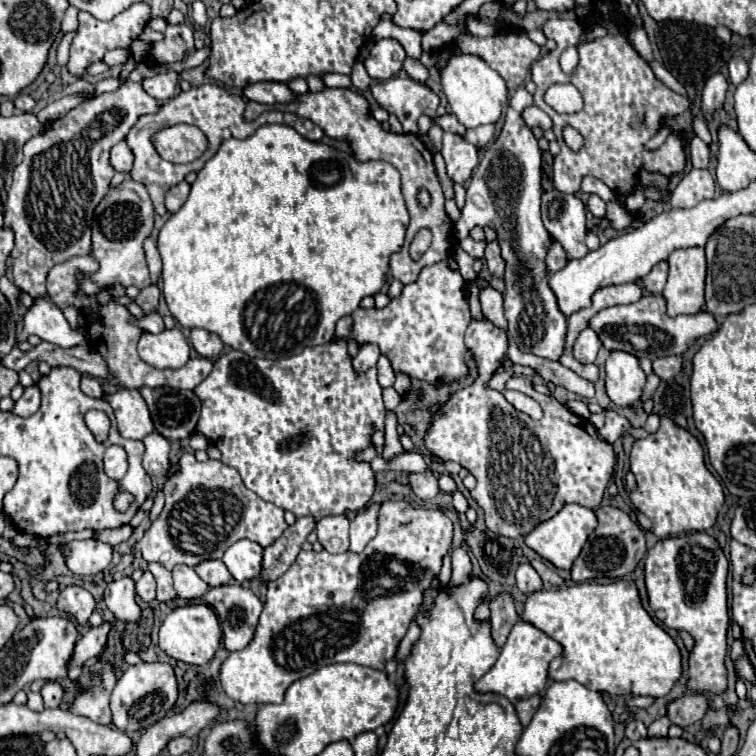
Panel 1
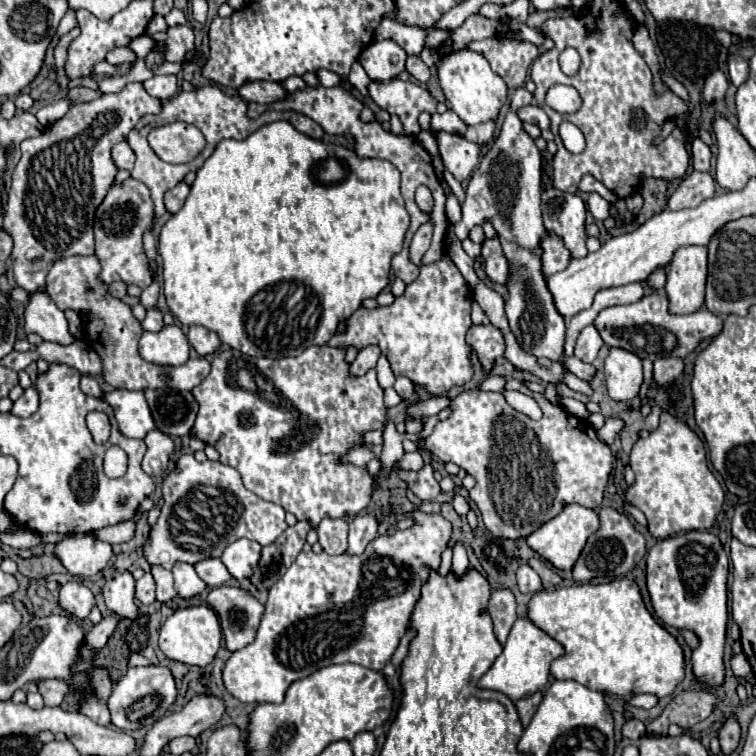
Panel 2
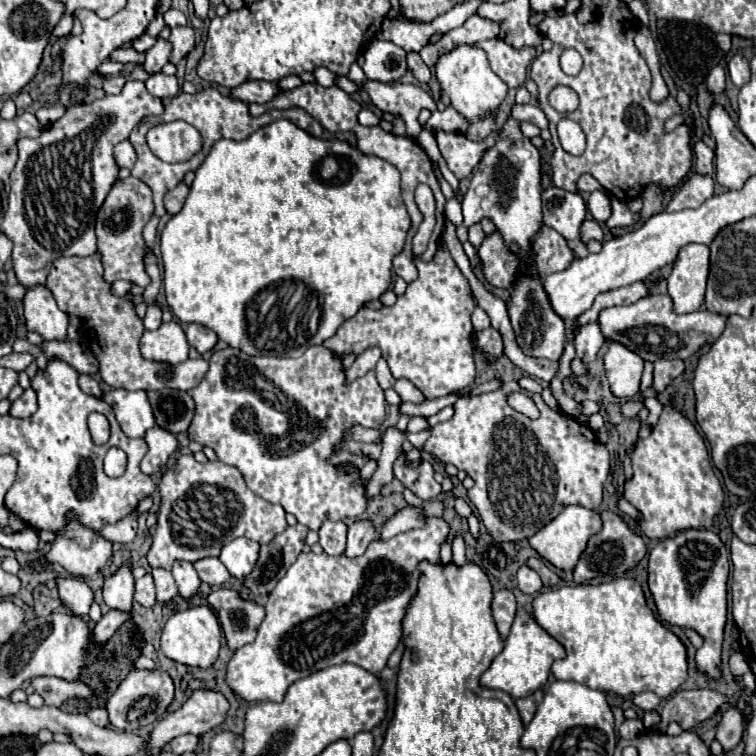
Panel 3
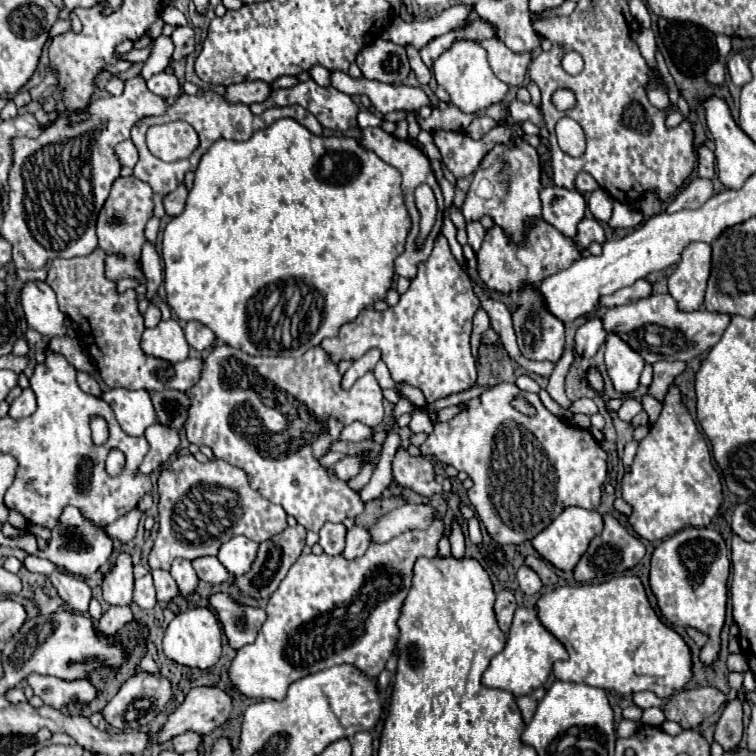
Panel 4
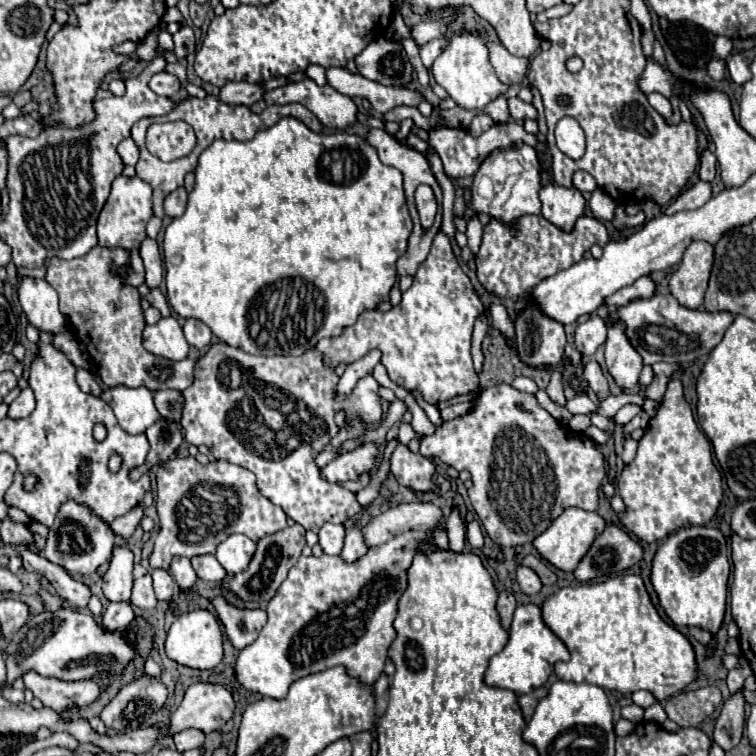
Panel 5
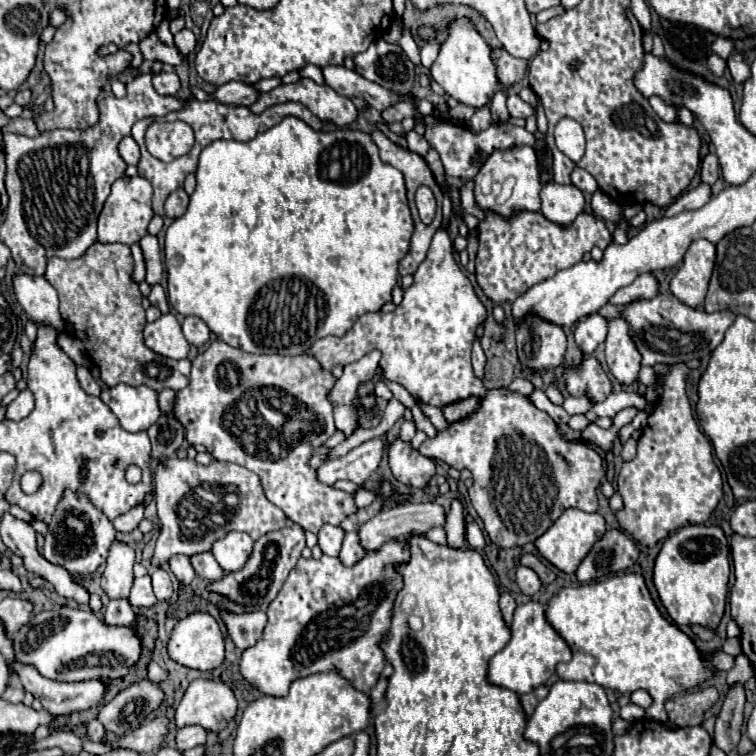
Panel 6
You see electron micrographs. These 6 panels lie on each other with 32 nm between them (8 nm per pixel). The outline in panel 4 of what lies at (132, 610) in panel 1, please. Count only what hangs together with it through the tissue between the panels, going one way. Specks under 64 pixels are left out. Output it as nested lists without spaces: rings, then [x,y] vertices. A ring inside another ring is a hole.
[[[120,554],[110,574],[106,574],[104,584],[104,600],[110,606],[130,606],[134,578],[132,578],[132,558],[128,554]]]

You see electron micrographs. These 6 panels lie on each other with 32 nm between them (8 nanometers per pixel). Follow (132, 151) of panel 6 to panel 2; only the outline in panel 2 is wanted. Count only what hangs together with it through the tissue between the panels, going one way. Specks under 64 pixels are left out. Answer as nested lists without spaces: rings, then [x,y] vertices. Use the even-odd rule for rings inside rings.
[[[122,140],[122,142],[118,142],[114,148],[112,148],[112,162],[114,162],[114,166],[118,168],[118,170],[132,170],[132,166],[134,166],[134,160],[136,160],[136,156],[134,156],[134,152],[132,152],[132,148],[128,146],[128,142],[126,140]]]

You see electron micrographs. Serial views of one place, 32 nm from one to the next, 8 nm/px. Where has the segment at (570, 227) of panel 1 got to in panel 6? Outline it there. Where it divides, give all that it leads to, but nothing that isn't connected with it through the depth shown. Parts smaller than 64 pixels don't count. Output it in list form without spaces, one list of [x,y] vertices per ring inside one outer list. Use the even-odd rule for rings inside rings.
[[[548,182],[542,192],[540,192],[540,200],[542,200],[542,214],[558,224],[568,228],[576,216],[584,210],[584,194],[576,188],[576,186],[564,186],[564,184],[556,184],[556,182]]]

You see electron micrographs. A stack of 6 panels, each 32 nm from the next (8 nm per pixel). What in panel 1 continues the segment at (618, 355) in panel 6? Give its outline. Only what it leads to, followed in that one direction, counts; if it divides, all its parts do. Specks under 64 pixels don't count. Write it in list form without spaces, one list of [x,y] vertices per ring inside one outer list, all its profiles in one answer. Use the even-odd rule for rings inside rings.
[[[612,352],[606,362],[606,392],[616,406],[636,408],[642,398],[646,374],[638,358],[628,352]]]

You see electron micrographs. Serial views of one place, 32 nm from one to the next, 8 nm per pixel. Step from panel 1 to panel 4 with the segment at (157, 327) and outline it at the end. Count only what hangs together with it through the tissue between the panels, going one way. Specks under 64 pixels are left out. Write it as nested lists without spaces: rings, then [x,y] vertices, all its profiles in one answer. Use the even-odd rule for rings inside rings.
[[[150,304],[144,314],[144,324],[146,324],[146,328],[154,328],[154,326],[158,326],[158,322],[160,322],[160,310],[158,310],[158,306]]]

